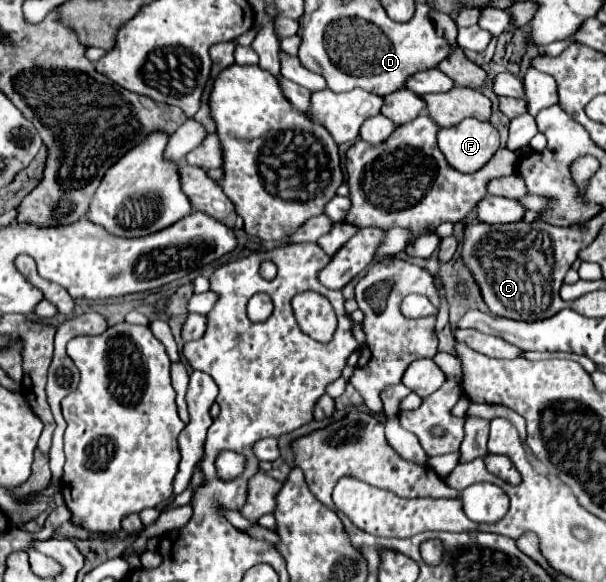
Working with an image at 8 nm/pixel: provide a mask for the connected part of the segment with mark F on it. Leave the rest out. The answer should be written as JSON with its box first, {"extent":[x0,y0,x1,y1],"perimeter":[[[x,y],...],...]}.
{"extent":[438,119,500,173],"perimeter":[[[464,119],[458,127],[438,131],[438,147],[454,169],[460,173],[474,173],[498,151],[500,135],[490,123]]]}

